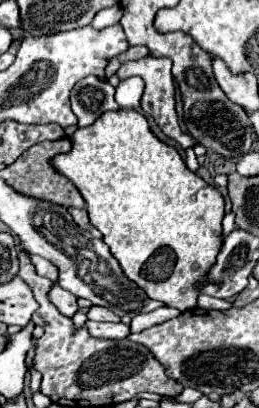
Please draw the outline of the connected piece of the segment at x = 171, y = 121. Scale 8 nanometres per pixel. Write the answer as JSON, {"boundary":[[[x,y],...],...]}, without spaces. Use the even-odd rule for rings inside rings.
{"boundary":[[[145,56],[141,60],[135,62],[125,62],[119,70],[117,70],[119,78],[129,78],[129,76],[141,76],[145,80],[145,92],[141,98],[141,108],[155,118],[155,122],[159,124],[159,128],[173,138],[175,142],[181,144],[181,148],[189,148],[195,144],[195,140],[181,130],[179,120],[177,120],[177,112],[175,112],[175,86],[173,86],[173,76],[171,76],[171,60],[169,58],[153,58],[153,56]]]}

